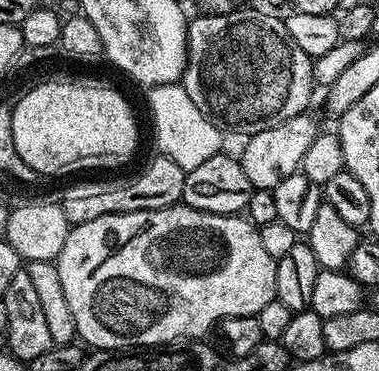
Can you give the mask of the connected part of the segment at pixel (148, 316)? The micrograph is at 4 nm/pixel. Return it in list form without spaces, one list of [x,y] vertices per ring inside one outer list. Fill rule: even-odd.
[[[174,205],[154,211],[128,211],[122,215],[104,215],[95,217],[95,221],[87,221],[78,227],[70,226],[69,235],[65,238],[63,249],[55,260],[55,266],[63,289],[63,297],[67,301],[73,318],[76,338],[90,348],[93,346],[93,349],[100,349],[102,352],[109,351],[105,353],[113,353],[118,349],[172,345],[178,341],[192,340],[194,337],[205,337],[205,334],[212,327],[214,330],[222,319],[256,316],[277,294],[277,264],[271,257],[271,253],[263,249],[261,232],[248,218],[240,214],[212,215],[184,205]]]

